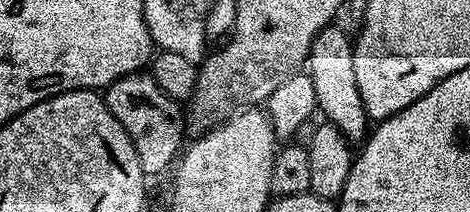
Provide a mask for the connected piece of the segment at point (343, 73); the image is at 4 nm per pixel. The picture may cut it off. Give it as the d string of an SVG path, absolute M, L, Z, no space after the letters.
M335 25L323 27L310 45L306 64L306 73L314 81L314 97L319 114L349 140L360 141L369 134L370 120L366 100L354 77L354 57L352 56L353 40Z

